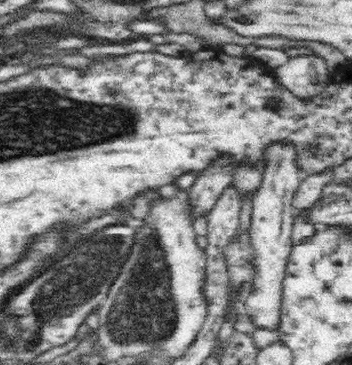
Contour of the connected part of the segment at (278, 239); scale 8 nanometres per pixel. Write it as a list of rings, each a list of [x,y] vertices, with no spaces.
[[[276,141],[264,149],[264,167],[260,185],[252,195],[252,214],[250,219],[250,242],[256,252],[256,277],[254,288],[245,293],[244,311],[256,328],[278,330],[280,325],[280,306],[283,294],[283,281],[286,267],[292,253],[292,229],[298,210],[292,206],[294,193],[303,175],[298,173],[298,149],[292,141]]]

